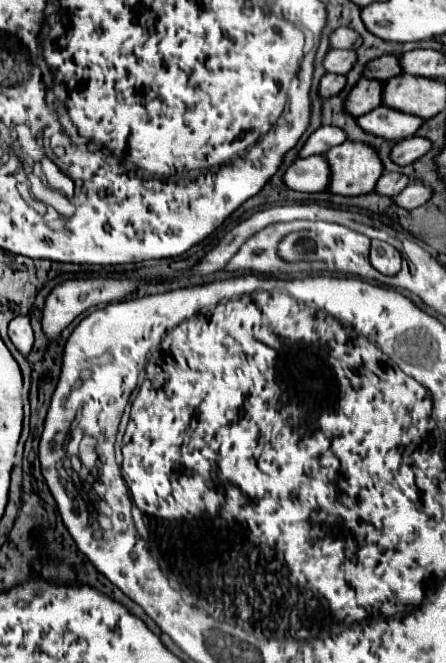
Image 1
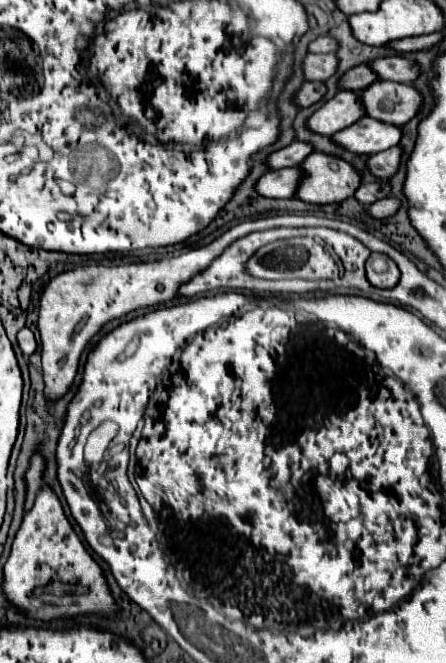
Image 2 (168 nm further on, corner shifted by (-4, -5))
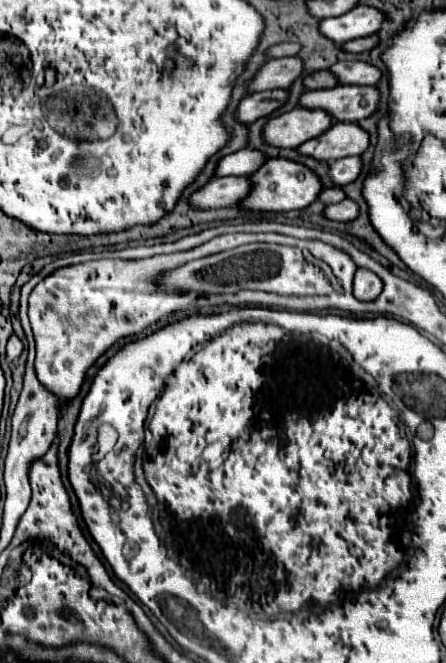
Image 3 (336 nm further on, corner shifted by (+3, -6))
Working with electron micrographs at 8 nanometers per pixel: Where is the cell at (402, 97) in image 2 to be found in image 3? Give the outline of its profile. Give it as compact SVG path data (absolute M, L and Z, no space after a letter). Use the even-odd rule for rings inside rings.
M340 84L328 90L306 90L300 104L304 108L322 108L340 122L358 122L380 108L380 90L376 86Z

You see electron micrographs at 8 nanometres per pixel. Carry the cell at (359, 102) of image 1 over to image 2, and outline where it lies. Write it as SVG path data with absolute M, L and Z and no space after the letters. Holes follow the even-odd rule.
M339 91L333 99L321 105L307 119L305 123L307 129L323 137L331 137L333 133L353 125L357 119L363 117L363 105L359 103L359 97L355 95L357 93L351 93L351 91Z

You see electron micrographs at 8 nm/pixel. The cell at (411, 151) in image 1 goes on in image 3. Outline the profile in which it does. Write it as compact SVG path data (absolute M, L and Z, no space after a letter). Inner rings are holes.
M348 156L330 162L330 176L336 184L344 186L354 182L362 172L362 158L360 156Z

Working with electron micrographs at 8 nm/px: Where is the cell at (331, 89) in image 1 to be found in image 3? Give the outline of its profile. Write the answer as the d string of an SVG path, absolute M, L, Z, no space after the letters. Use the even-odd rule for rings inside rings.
M268 90L268 92L254 92L250 96L246 96L236 112L236 118L240 122L256 122L258 118L266 118L270 116L274 110L278 110L280 106L286 104L288 100L288 90Z

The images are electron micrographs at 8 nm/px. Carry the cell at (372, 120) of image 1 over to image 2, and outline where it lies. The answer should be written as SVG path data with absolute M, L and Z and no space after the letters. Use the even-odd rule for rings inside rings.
M361 117L351 127L335 133L331 139L351 153L373 155L397 145L401 139L401 129L395 125L383 125L371 117Z

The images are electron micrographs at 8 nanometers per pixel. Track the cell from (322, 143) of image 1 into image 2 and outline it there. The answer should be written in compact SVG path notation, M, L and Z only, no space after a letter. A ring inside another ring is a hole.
M293 141L291 145L269 153L267 167L269 169L283 169L283 167L295 167L299 165L309 153L313 153L313 147L301 141Z

